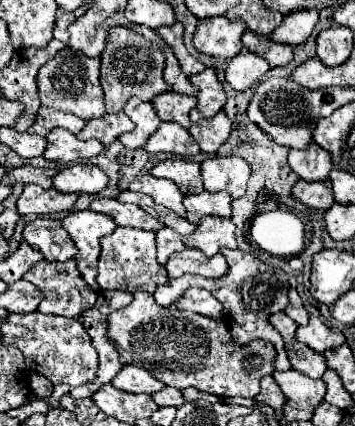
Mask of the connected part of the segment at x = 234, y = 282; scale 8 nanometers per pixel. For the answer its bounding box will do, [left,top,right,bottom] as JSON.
[153,248,291,370]

